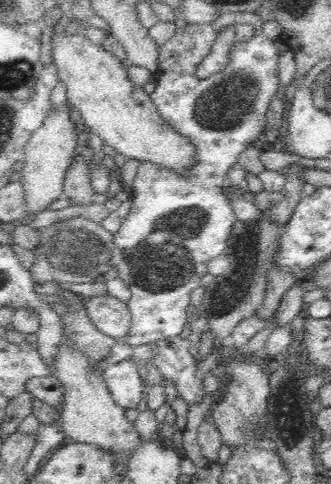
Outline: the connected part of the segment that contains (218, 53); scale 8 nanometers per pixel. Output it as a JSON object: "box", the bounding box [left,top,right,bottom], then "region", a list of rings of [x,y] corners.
{"box":[196,24,253,78],"region":[[[239,24],[222,31],[215,40],[211,53],[196,70],[196,75],[205,78],[220,73],[232,59],[234,48],[239,43],[251,40],[253,35],[253,27],[247,24]]]}

